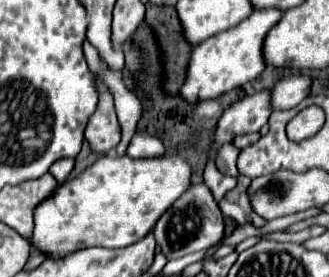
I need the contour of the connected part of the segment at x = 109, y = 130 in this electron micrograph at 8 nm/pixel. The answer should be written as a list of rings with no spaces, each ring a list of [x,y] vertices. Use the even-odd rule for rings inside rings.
[[[97,79],[97,89],[101,93],[99,99],[99,107],[95,111],[95,115],[89,119],[87,129],[85,129],[85,139],[91,143],[93,151],[99,153],[109,153],[117,147],[119,139],[121,139],[121,127],[113,109],[113,97],[107,91],[105,83]]]

